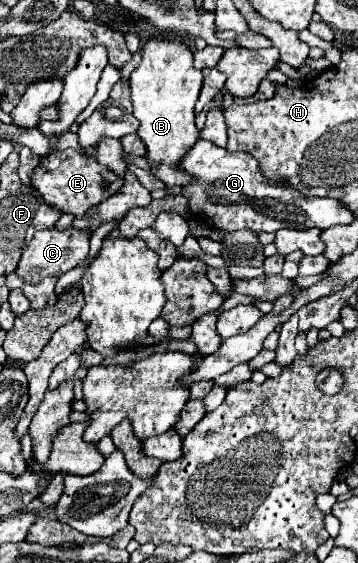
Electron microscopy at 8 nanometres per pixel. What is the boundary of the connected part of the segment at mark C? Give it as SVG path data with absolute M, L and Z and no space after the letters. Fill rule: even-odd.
M57 228L37 232L33 240L27 244L25 252L21 254L21 260L17 264L17 276L21 276L27 284L37 284L45 276L61 276L75 266L79 266L89 256L89 234L77 232L73 228L67 228L59 232Z

